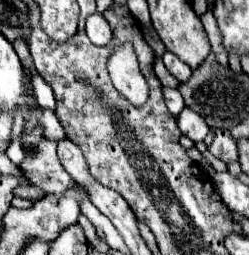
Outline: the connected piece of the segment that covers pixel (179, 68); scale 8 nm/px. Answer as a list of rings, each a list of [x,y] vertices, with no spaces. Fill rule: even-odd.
[[[166,50],[166,52],[164,52],[162,60],[164,60],[164,64],[166,64],[168,72],[170,72],[172,76],[176,76],[180,82],[186,82],[186,78],[190,78],[192,68],[190,68],[186,62],[182,62],[176,54],[172,54],[170,50]]]

